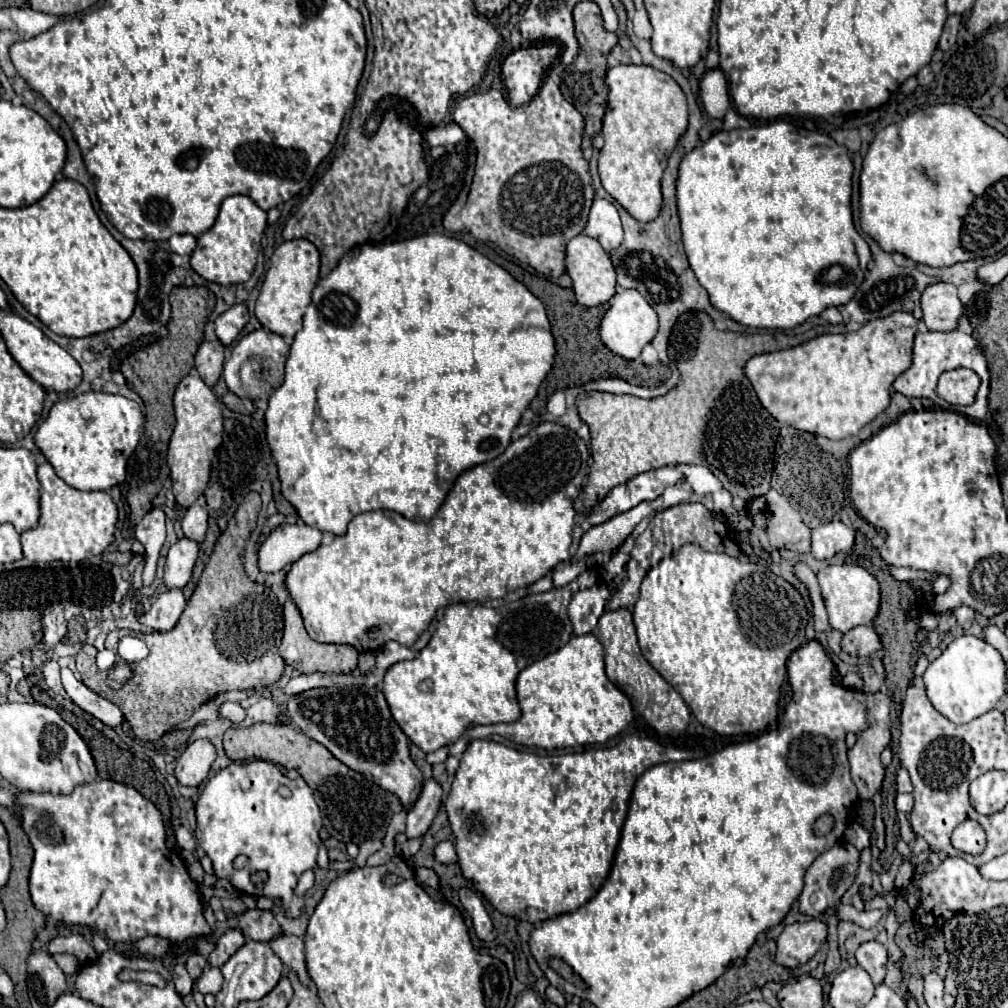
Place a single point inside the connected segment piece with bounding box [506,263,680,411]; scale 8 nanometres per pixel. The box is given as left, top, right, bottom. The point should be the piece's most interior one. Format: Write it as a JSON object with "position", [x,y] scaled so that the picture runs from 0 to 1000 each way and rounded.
{"position":[575,352]}

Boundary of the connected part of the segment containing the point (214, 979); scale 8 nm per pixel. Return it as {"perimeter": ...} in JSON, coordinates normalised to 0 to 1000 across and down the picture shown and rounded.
{"perimeter":[[[202,961],[202,969],[198,969],[198,973],[192,979],[201,987],[207,985],[214,987],[218,983],[218,977],[220,977],[218,961]]]}

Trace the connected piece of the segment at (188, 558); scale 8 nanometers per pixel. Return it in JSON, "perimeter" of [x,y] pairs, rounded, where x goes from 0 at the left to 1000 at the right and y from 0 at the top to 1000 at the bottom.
{"perimeter":[[[185,533],[177,535],[165,551],[163,580],[167,584],[171,584],[171,582],[181,584],[190,570],[194,553],[196,553],[196,539],[190,535],[185,535]]]}

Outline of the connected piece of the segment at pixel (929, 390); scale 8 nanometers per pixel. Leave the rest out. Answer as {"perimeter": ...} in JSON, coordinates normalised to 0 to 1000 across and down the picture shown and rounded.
{"perimeter":[[[917,328],[917,330],[909,330],[905,364],[901,364],[893,374],[889,374],[889,378],[885,380],[885,384],[887,384],[891,390],[899,392],[899,394],[919,394],[919,396],[927,398],[929,402],[933,402],[935,406],[940,406],[940,400],[935,398],[935,396],[929,392],[929,380],[931,380],[931,374],[933,374],[937,368],[952,366],[952,364],[966,366],[966,370],[970,370],[970,374],[972,374],[972,378],[974,378],[966,400],[962,403],[958,403],[955,406],[955,410],[965,416],[976,416],[976,412],[978,412],[978,402],[980,402],[980,400],[978,400],[978,394],[980,394],[982,372],[980,372],[980,364],[978,364],[978,356],[976,356],[974,344],[972,344],[972,340],[970,340],[964,332],[958,332],[958,330],[952,330],[952,328]]]}

